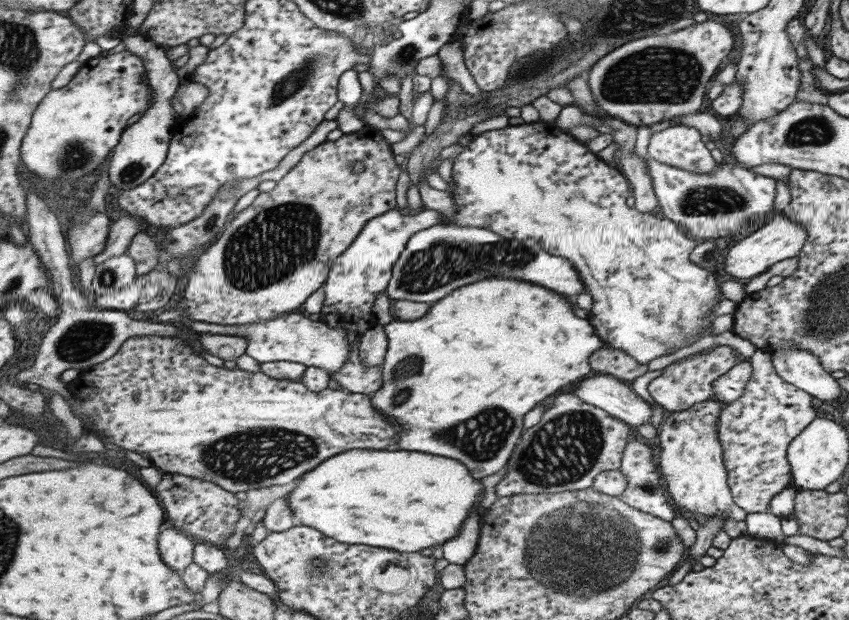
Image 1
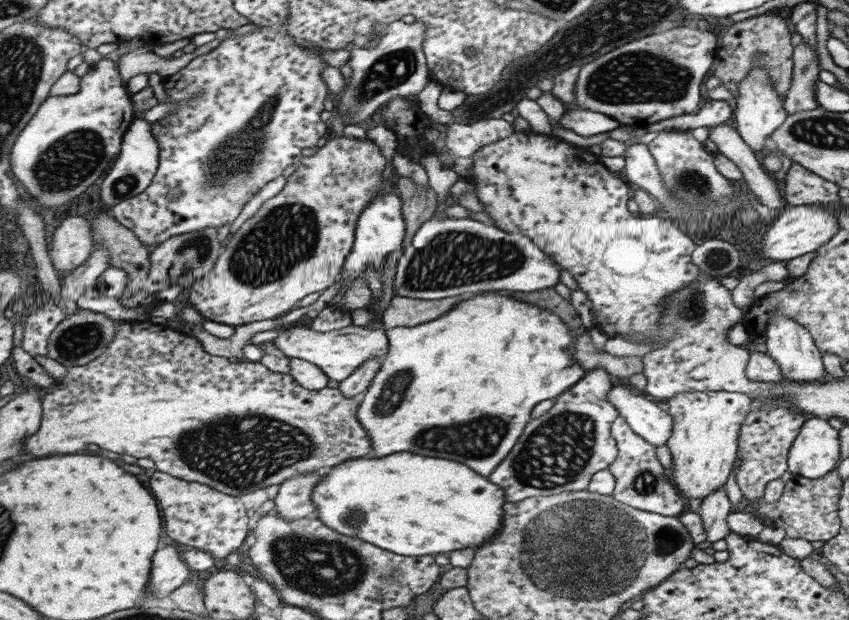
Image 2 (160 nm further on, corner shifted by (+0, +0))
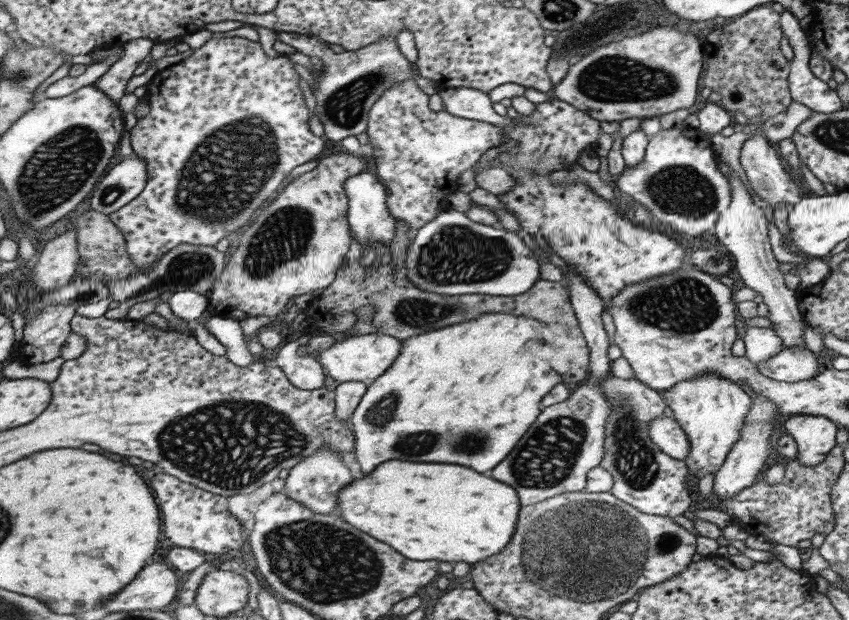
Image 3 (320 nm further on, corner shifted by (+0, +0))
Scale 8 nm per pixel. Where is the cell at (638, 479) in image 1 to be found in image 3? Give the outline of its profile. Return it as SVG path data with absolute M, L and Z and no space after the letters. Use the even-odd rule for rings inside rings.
M607 375L598 384L610 411L605 421L603 456L599 466L612 477L609 494L642 514L665 516L670 520L684 515L691 506L687 481L692 479L683 461L675 460L650 441L648 424L663 414L666 403L660 392L637 379L621 379Z

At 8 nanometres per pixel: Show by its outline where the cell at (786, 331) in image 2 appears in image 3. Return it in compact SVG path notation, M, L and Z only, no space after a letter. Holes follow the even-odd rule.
M732 170L730 175L726 176L727 182L729 183L729 194L730 201L727 205L727 208L719 213L717 220L714 222L713 234L715 238L719 240L720 244L723 244L725 250L731 253L733 256L734 268L737 270L737 274L743 280L743 284L755 292L759 292L762 298L763 304L766 304L768 308L767 318L773 324L773 330L776 332L777 336L780 336L782 342L782 350L788 349L791 347L805 347L803 339L801 339L801 323L802 316L800 315L798 309L798 300L794 296L794 291L787 289L783 284L783 278L781 272L777 270L777 261L771 253L769 248L769 241L767 238L767 229L765 217L763 217L763 211L761 208L753 203L751 196L745 190L745 186L741 183L739 176L735 175L735 172Z

